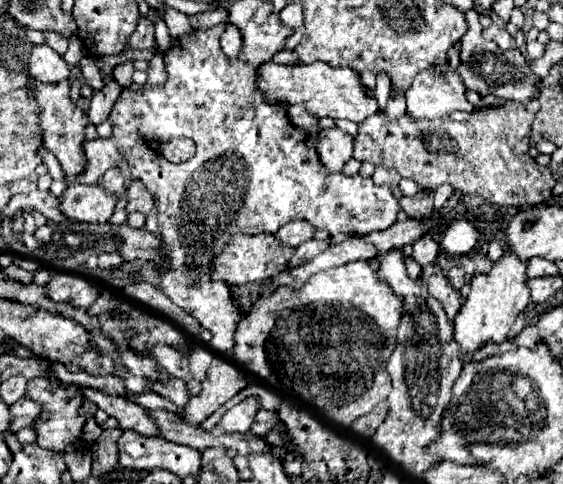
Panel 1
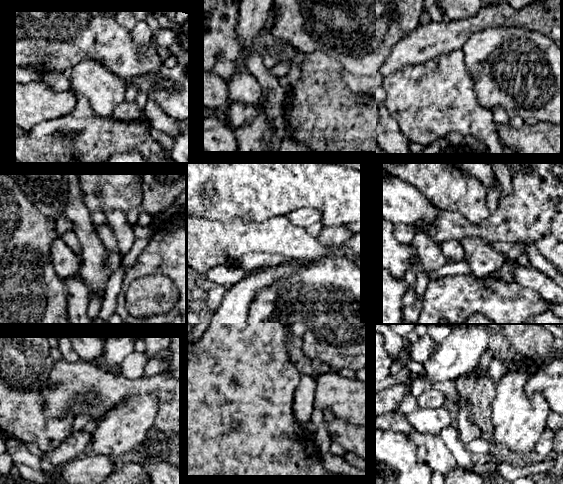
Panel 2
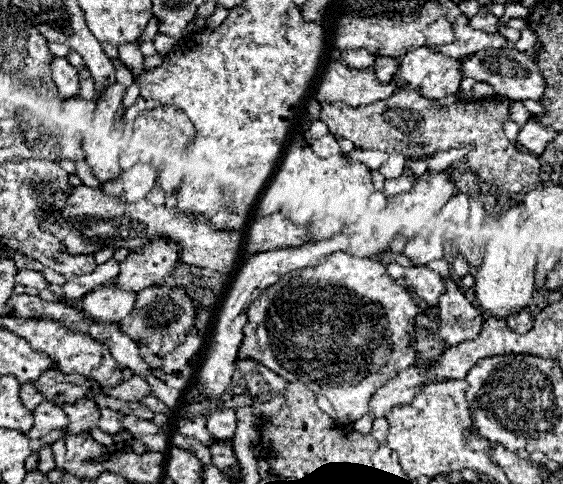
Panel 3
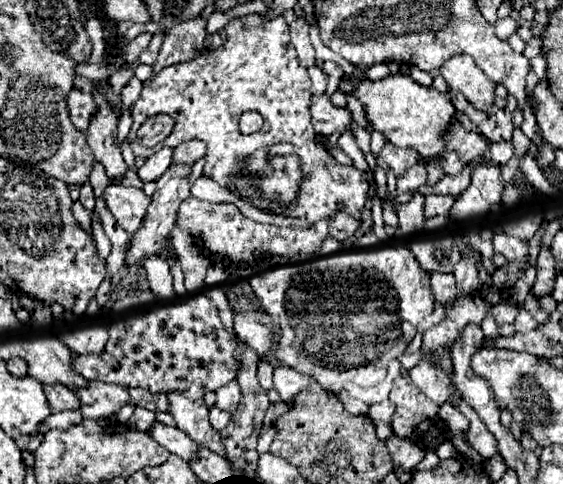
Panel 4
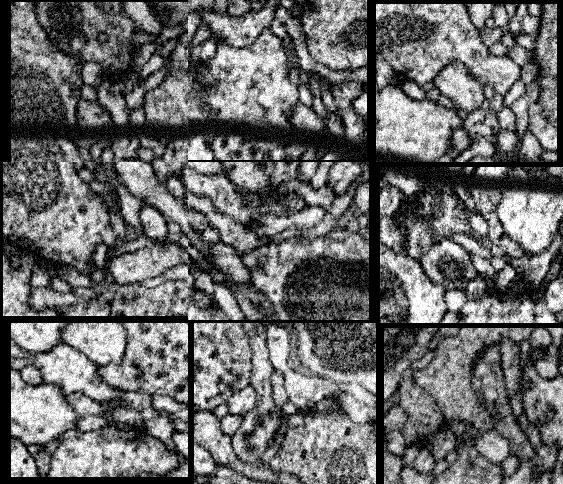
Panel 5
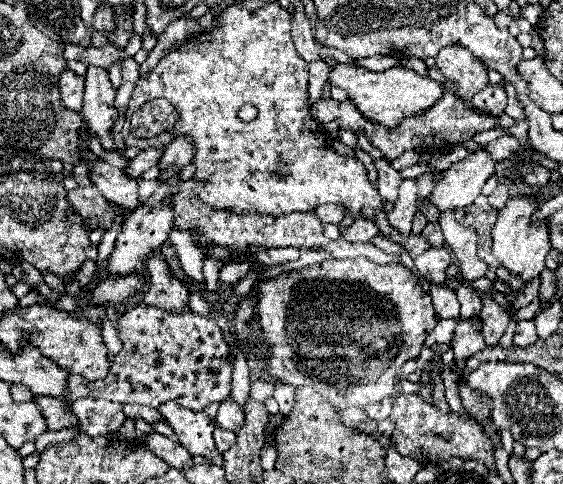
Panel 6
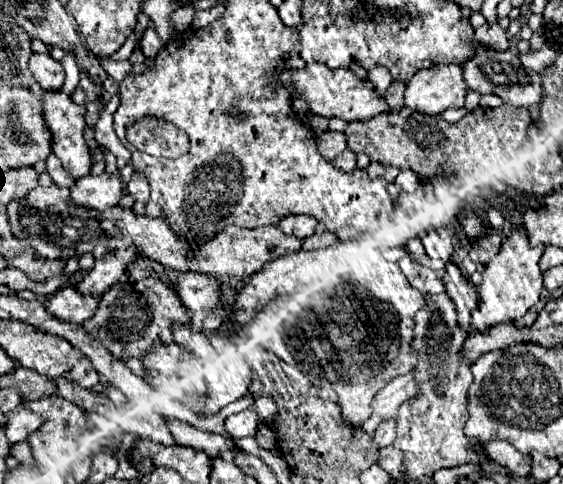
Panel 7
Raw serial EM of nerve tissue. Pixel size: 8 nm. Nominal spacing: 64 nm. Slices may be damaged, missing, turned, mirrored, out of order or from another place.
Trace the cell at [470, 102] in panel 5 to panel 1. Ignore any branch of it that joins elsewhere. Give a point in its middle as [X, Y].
[430, 97]

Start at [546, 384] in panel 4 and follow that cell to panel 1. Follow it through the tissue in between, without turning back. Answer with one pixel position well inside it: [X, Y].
[518, 412]

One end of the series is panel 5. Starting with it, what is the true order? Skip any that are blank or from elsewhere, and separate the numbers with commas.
5, 4, 6, 2, 3, 7, 1

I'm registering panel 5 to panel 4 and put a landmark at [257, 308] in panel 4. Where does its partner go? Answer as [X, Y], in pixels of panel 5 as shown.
[253, 304]

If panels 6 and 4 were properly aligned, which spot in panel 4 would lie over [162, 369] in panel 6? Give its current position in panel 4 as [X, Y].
[158, 349]

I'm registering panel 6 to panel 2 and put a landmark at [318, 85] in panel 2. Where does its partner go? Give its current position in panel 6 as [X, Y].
[302, 418]

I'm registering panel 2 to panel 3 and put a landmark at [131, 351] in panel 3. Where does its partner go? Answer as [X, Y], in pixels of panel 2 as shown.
[494, 185]

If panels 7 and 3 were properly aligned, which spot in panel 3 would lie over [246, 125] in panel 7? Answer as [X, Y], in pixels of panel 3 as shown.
[265, 124]

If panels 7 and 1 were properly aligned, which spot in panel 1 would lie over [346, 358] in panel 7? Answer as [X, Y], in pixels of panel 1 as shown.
[330, 380]

